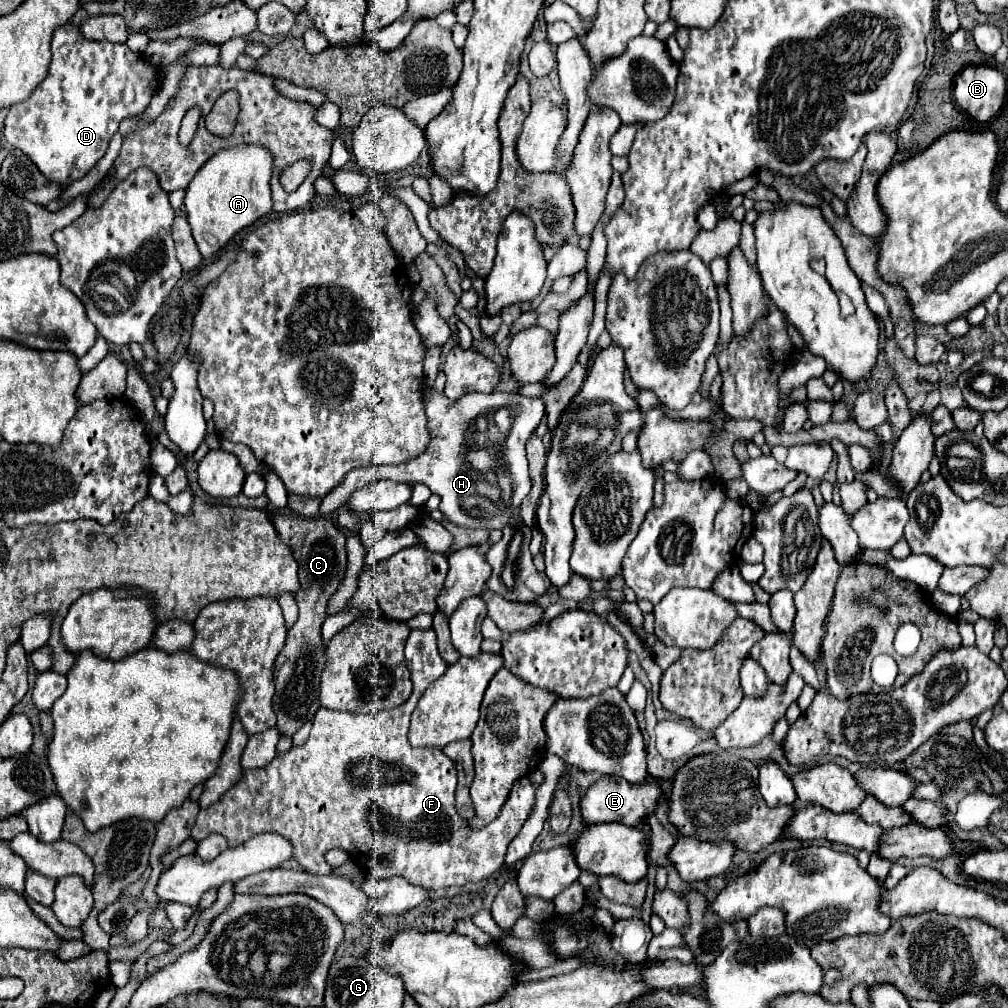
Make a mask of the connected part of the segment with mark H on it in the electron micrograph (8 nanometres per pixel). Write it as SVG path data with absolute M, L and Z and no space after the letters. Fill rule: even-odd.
M432 390L426 394L426 418L428 418L428 432L430 432L430 446L416 458L410 458L402 464L396 466L364 466L364 468L356 468L352 472L348 472L348 476L344 478L344 482L340 482L340 486L336 486L328 496L322 498L320 504L320 514L330 514L336 508L340 508L342 504L346 504L348 496L356 490L362 488L368 482L374 480L390 480L390 482L408 482L408 484L416 484L422 482L426 484L432 494L438 494L442 498L440 502L440 510L442 514L452 520L458 526L464 528L500 528L508 524L508 520L504 520L504 514L512 514L514 508L522 502L522 498L530 492L530 478L528 478L528 462L526 462L526 452L524 446L528 442L528 438L532 436L534 428L540 424L544 414L544 402L542 398L532 398L532 396L524 396L520 392L490 392L490 394L466 394L460 400L452 402L448 400L444 394L434 394ZM508 406L514 412L514 424L510 428L510 432L506 434L504 442L498 444L476 444L476 422L478 418L486 414L492 414L496 408ZM508 478L510 482L510 496L502 494L502 480Z

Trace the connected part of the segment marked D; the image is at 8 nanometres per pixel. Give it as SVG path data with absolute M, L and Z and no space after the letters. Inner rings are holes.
M70 22L68 26L60 26L52 36L52 62L48 76L32 90L28 100L10 108L4 122L4 136L14 148L28 154L50 182L68 188L74 180L84 178L104 156L112 136L118 132L120 122L128 116L142 114L148 108L158 86L158 70L146 56L138 56L128 50L126 44L86 40L78 32L78 26Z

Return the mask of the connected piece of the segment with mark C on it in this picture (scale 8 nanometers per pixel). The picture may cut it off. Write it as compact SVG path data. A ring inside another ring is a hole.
M282 510L274 512L274 528L284 544L288 544L298 562L300 590L294 596L298 604L298 620L288 630L286 646L278 654L274 664L274 710L278 716L278 730L282 734L294 734L304 722L310 722L320 708L320 674L324 670L326 646L320 640L320 626L326 620L326 604L344 580L346 574L346 544L344 532L338 530L330 520L316 516L288 516Z

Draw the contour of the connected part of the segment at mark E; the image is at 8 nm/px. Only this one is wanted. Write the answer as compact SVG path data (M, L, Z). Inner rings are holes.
M602 776L582 796L580 810L582 810L582 818L584 818L586 824L622 822L622 824L628 824L628 826L638 826L642 820L646 820L650 814L656 812L656 806L658 806L658 800L660 800L662 794L664 794L664 790L656 780L632 784L632 782L628 782L620 776Z

